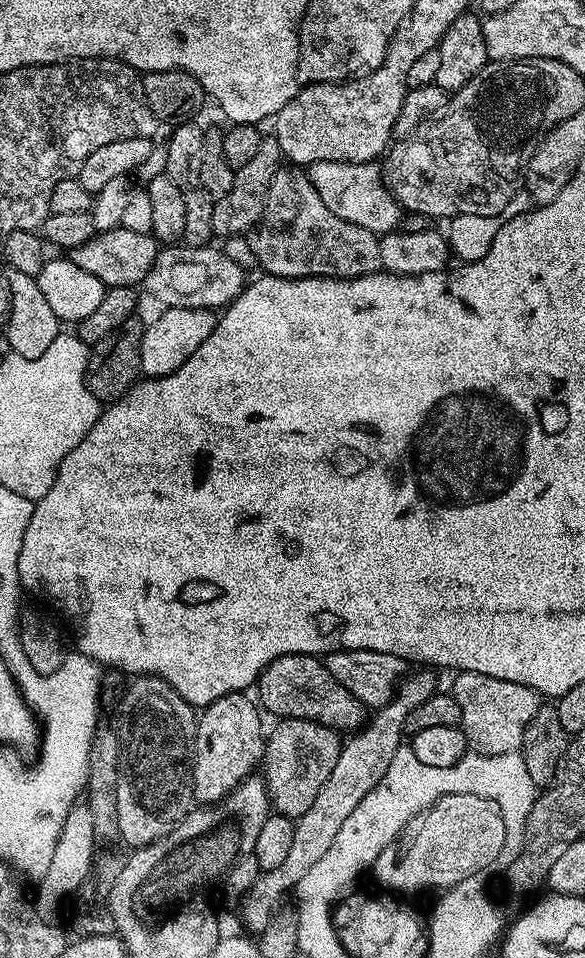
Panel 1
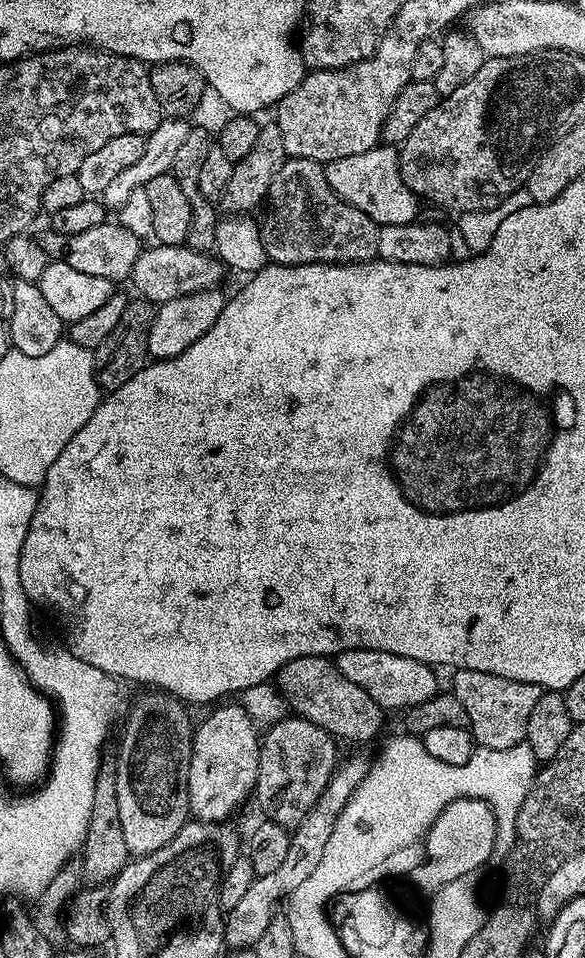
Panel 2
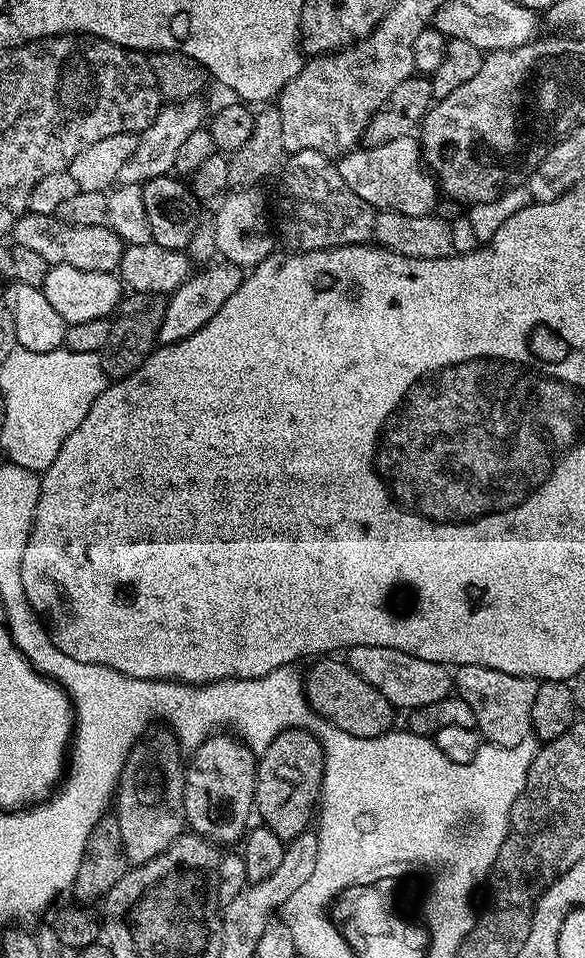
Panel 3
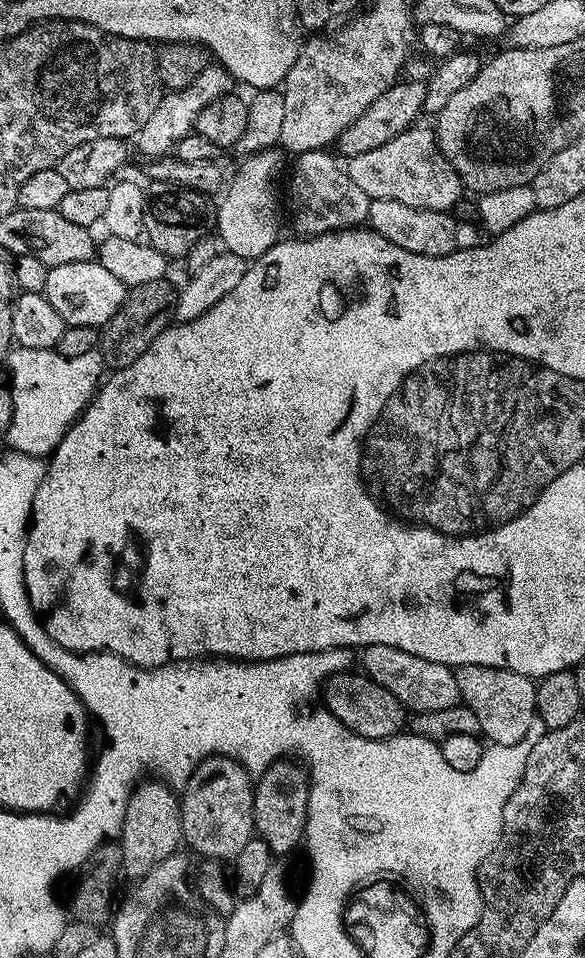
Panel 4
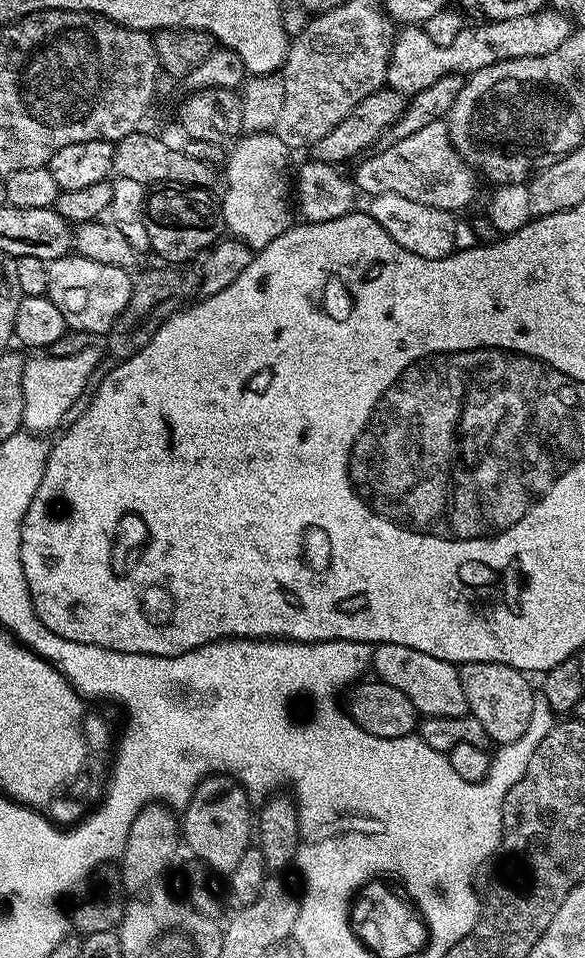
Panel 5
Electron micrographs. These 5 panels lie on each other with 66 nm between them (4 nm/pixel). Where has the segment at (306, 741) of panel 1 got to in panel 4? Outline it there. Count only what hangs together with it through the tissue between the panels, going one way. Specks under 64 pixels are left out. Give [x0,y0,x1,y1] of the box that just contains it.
[252,760,309,858]

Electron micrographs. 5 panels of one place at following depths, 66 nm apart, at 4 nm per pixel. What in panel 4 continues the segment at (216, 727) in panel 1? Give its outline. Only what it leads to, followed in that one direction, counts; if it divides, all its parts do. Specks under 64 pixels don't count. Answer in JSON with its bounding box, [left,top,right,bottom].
[179,756,254,861]

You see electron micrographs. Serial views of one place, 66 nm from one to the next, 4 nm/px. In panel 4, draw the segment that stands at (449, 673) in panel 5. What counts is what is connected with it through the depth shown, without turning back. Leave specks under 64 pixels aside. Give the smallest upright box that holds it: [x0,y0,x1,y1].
[362,644,461,713]

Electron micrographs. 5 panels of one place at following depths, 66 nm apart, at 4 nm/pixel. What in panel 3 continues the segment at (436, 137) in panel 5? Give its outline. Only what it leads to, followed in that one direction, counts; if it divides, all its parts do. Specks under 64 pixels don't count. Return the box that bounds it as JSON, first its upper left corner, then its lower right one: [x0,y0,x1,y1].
[335,135,438,216]

